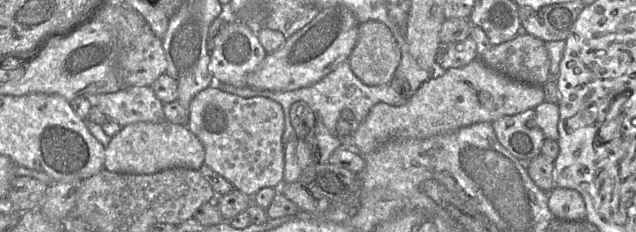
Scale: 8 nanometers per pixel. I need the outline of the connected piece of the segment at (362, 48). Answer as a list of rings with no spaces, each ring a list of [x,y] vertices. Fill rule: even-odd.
[[[379,21],[359,25],[358,41],[348,63],[366,85],[389,84],[401,61],[400,48],[390,29]]]

